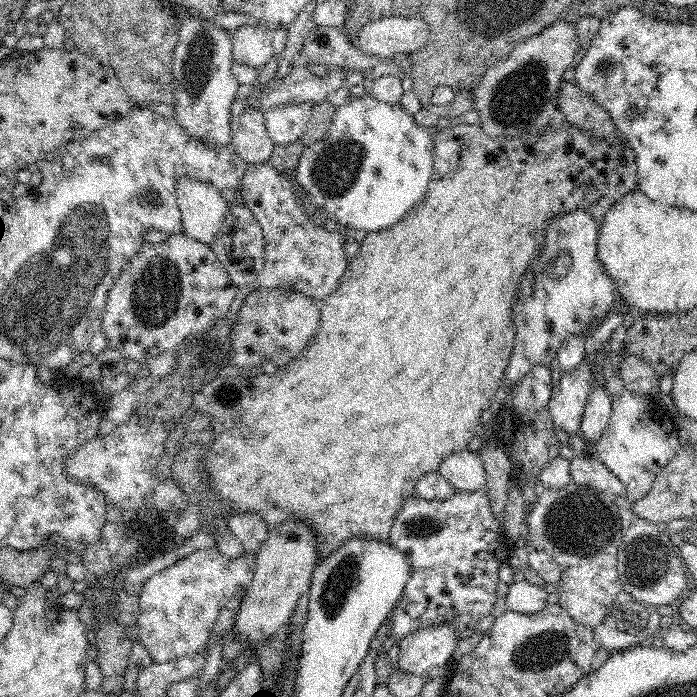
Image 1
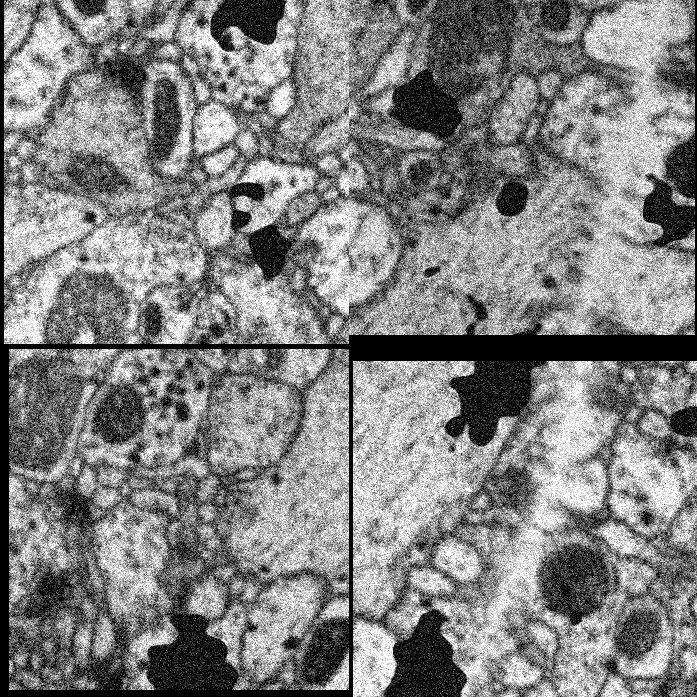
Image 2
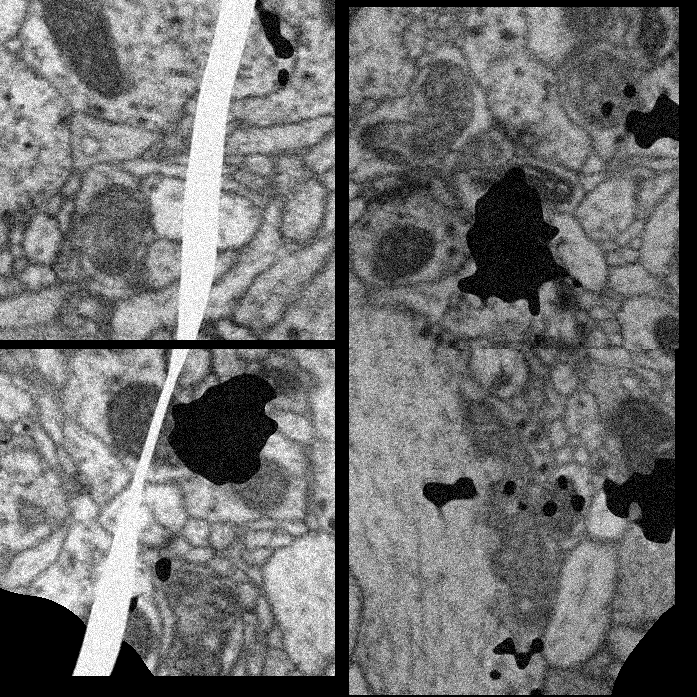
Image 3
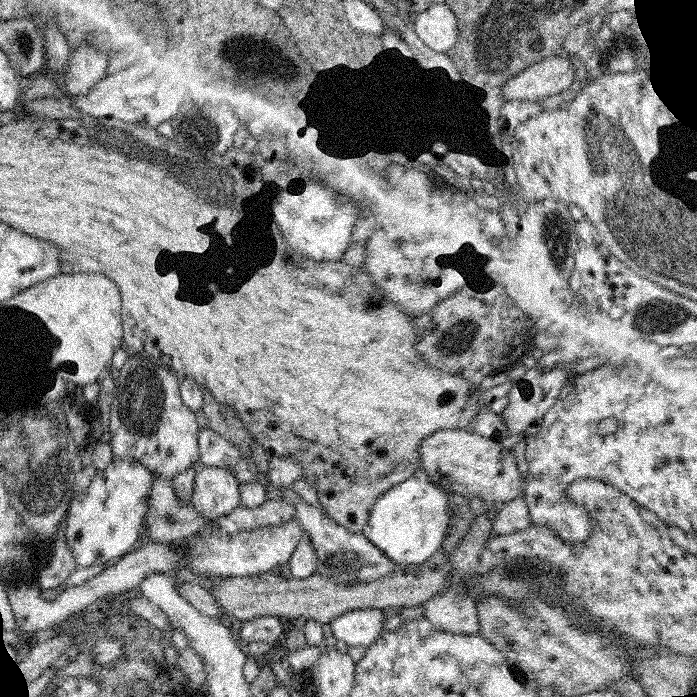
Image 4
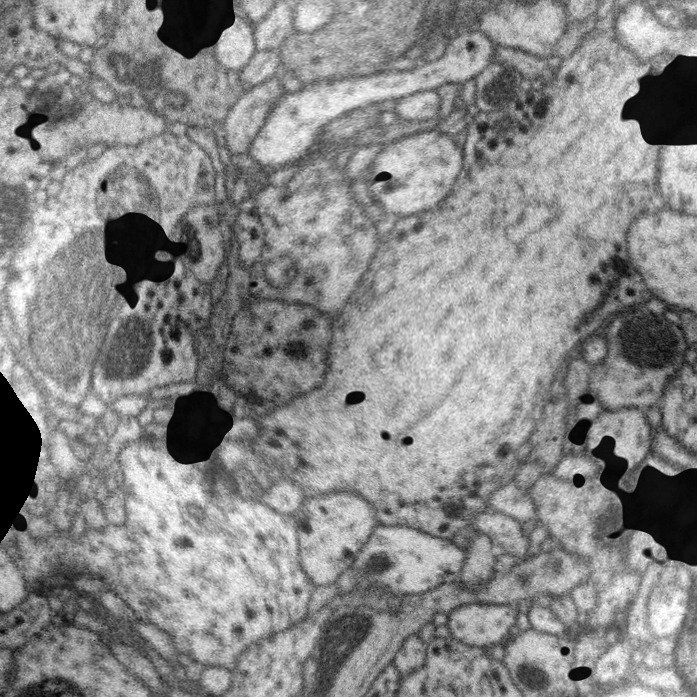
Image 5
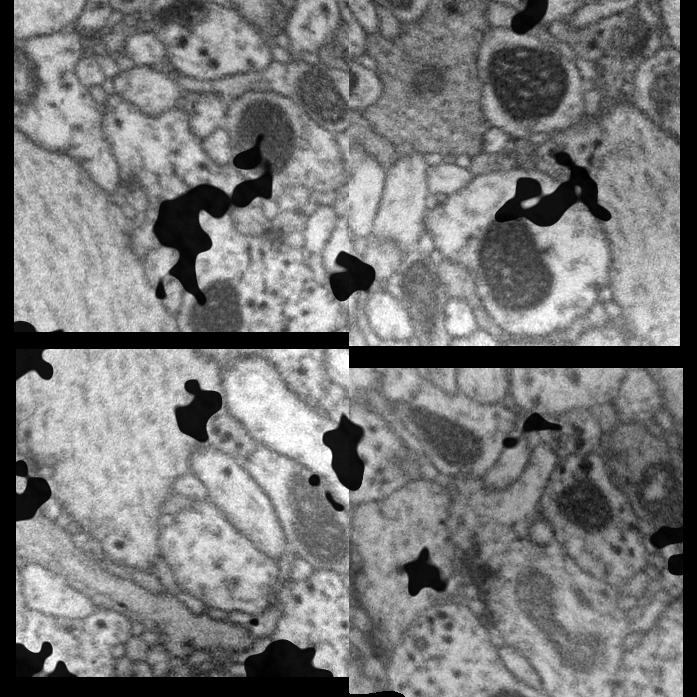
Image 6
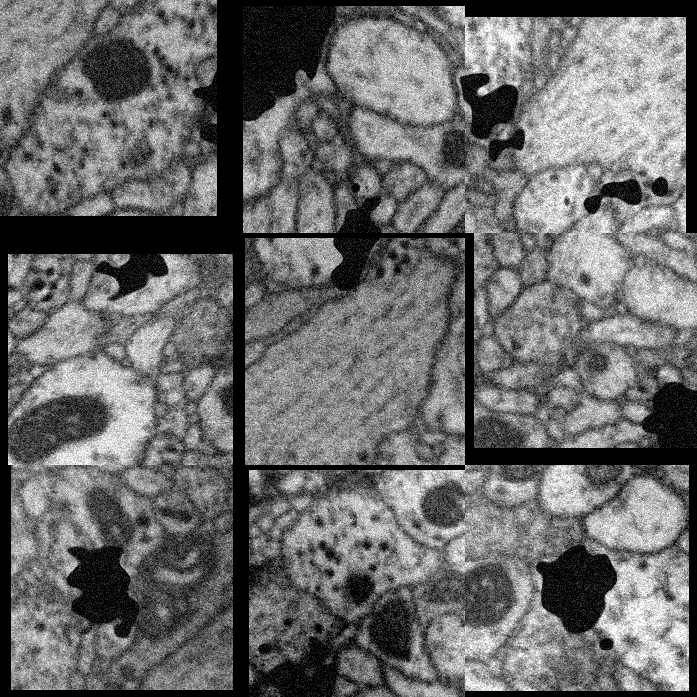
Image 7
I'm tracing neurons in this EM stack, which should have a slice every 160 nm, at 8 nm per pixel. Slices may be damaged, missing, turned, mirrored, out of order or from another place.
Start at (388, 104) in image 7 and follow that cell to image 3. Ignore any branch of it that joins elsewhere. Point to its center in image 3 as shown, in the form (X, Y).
(317, 596)

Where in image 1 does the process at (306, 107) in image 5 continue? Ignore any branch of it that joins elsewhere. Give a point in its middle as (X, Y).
(286, 124)

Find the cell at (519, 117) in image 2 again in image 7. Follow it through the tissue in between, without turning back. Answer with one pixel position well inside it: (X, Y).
(472, 602)

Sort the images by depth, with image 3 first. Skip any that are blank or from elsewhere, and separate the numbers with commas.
3, 4, 5, 2, 1, 6, 7

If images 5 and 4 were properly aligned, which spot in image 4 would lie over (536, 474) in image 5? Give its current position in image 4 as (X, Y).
(267, 489)

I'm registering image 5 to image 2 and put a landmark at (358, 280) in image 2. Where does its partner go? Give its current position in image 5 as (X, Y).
(422, 191)

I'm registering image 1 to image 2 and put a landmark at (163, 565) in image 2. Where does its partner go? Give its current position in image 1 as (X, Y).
(166, 475)

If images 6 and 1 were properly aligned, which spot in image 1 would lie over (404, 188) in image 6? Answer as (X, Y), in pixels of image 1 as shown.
(376, 44)

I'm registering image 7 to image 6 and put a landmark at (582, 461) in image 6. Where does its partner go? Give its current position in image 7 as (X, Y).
(151, 523)

